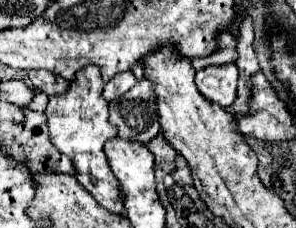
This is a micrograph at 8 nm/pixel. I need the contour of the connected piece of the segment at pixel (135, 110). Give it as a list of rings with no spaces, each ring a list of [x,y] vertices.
[[[140,80],[124,98],[112,100],[110,122],[118,128],[122,140],[148,144],[160,132],[152,82]]]

